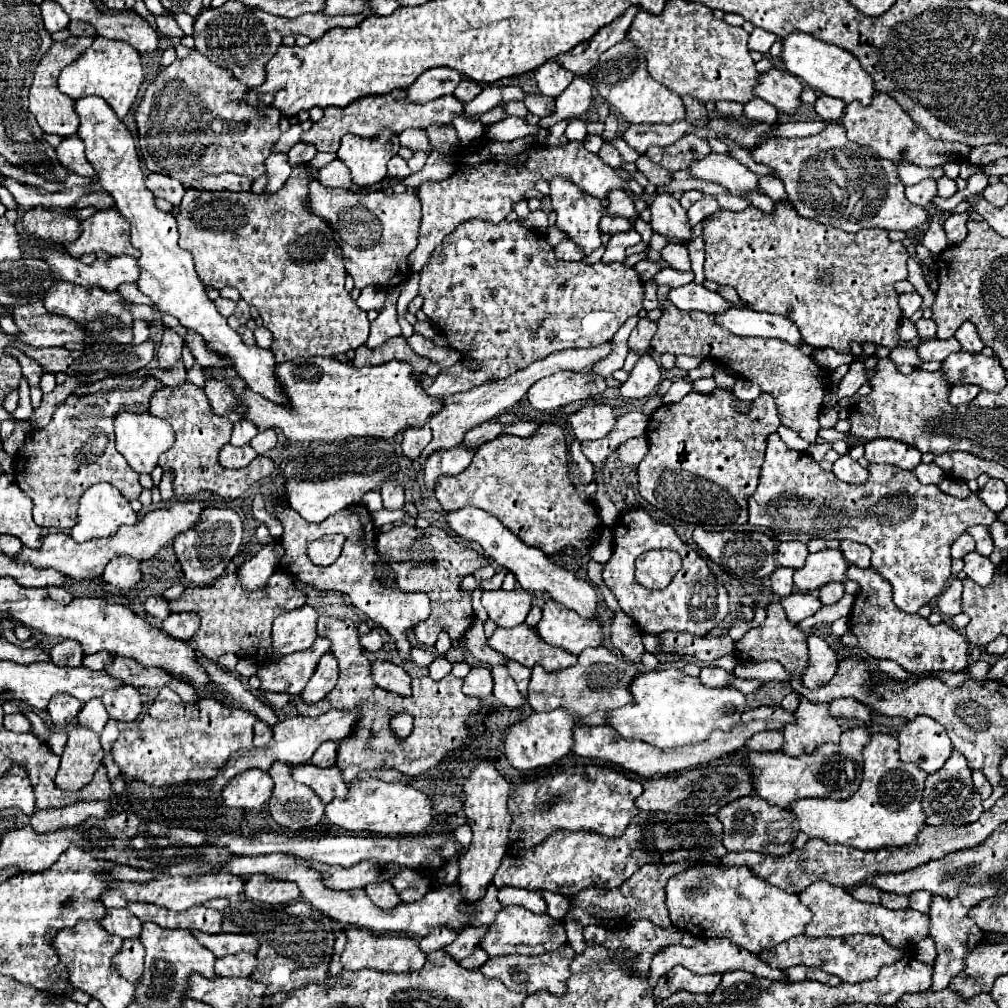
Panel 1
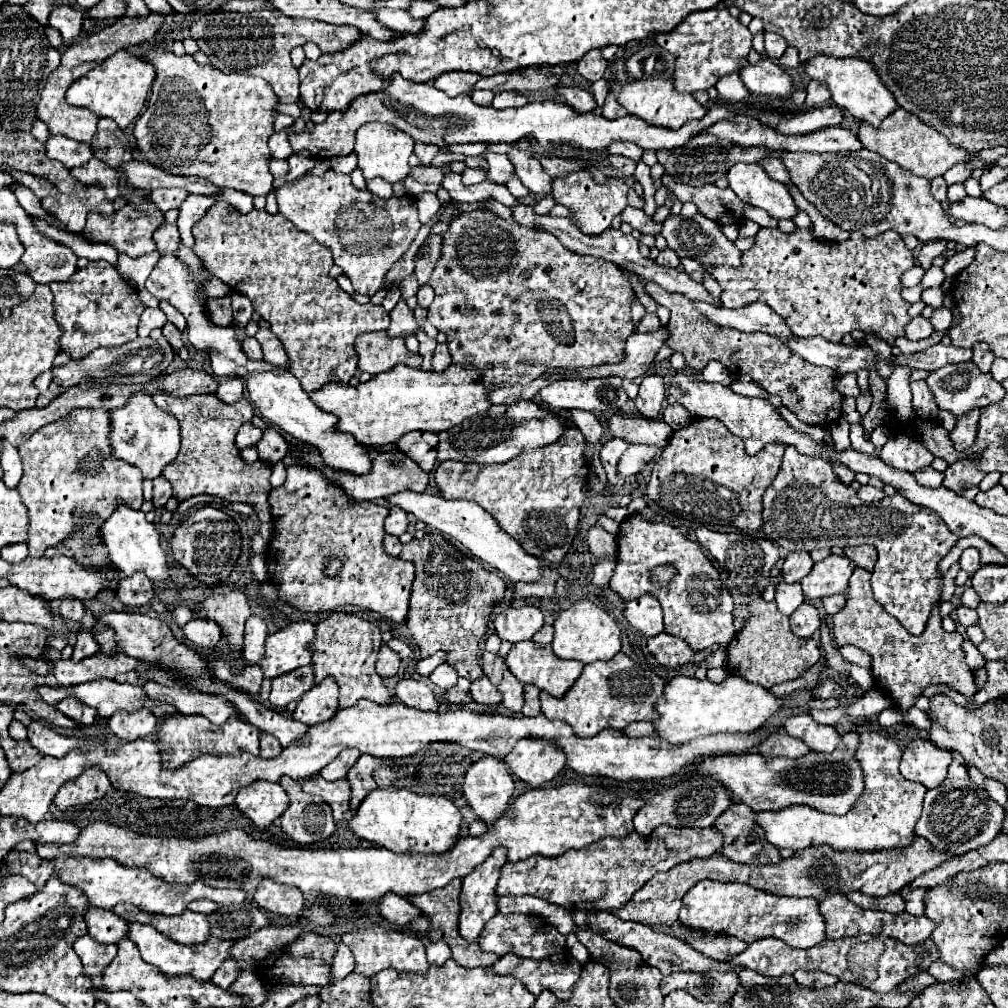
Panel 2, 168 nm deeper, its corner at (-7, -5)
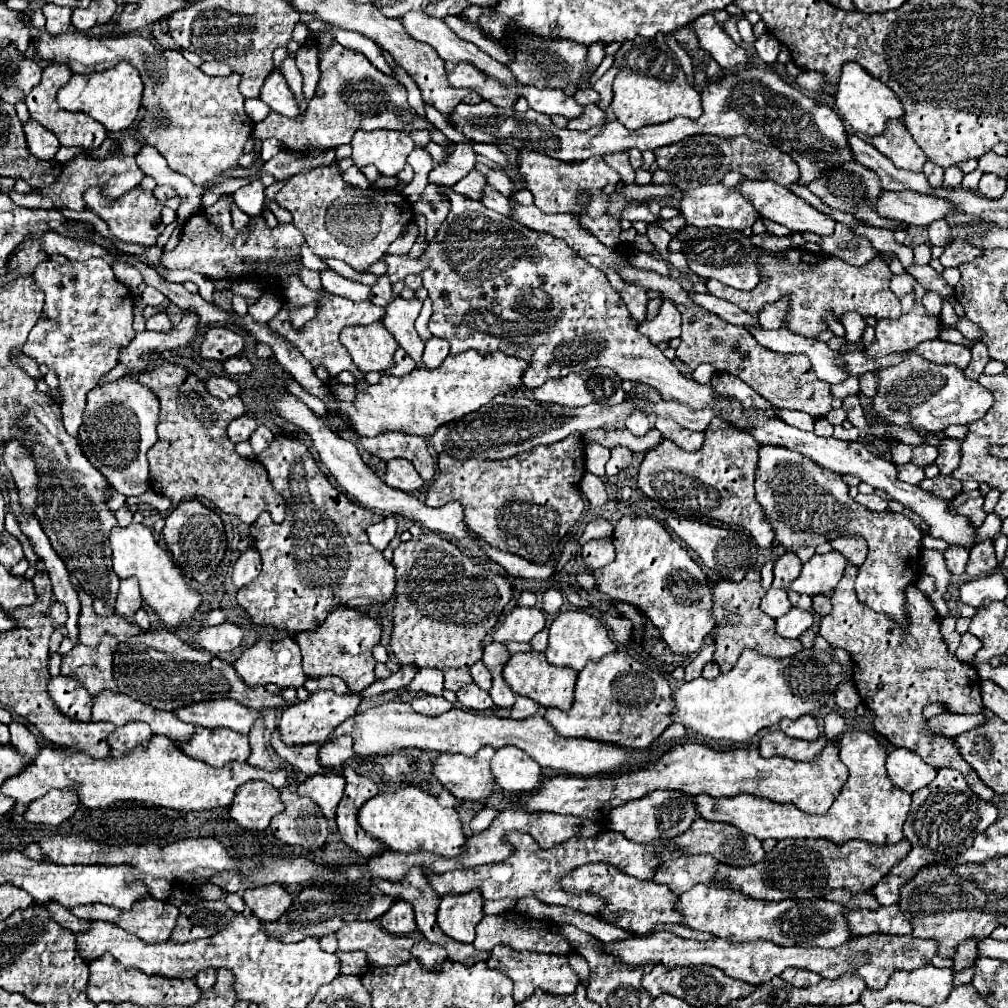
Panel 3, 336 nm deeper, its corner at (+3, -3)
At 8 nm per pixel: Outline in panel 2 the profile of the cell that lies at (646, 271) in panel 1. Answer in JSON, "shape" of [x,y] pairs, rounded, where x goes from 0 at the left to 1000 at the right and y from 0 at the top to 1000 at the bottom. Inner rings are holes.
{"shape":[[[660,248],[660,250],[654,250],[652,258],[650,258],[654,264],[662,264],[662,266],[672,266],[674,264],[674,254],[668,250],[668,248]]]}

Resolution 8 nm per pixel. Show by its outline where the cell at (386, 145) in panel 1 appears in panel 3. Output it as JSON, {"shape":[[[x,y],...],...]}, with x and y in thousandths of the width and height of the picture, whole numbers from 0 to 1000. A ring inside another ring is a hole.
{"shape":[[[356,129],[350,135],[348,147],[350,147],[350,163],[354,167],[370,163],[378,173],[392,175],[404,163],[404,155],[412,147],[412,141],[404,131]]]}

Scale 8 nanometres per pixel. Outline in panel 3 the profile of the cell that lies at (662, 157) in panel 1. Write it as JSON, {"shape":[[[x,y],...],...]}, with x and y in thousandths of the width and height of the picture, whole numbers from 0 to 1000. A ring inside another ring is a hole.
{"shape":[[[701,133],[684,135],[682,139],[676,139],[672,143],[652,147],[650,155],[652,155],[654,167],[664,171],[666,183],[678,188],[715,181],[717,175],[725,169],[731,169],[745,179],[765,179],[775,185],[785,185],[793,179],[793,167],[785,159],[785,155],[777,153],[769,145],[759,145],[759,143],[741,139],[741,135],[737,137],[713,137],[713,135],[701,135]]]}

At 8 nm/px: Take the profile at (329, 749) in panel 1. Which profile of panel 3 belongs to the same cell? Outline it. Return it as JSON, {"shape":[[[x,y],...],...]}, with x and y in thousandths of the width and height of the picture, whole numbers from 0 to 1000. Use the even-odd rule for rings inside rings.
{"shape":[[[334,730],[332,734],[326,734],[318,740],[316,744],[316,754],[322,762],[330,764],[330,766],[338,766],[338,760],[344,752],[348,752],[350,746],[350,734],[348,730]]]}

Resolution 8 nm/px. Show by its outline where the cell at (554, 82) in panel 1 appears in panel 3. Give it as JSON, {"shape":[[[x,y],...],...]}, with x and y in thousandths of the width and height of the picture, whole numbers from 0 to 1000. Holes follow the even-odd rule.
{"shape":[[[580,105],[582,107],[582,115],[578,115],[578,119],[564,119],[564,127],[566,129],[584,129],[590,125],[598,125],[602,121],[602,111],[596,109],[594,105]]]}

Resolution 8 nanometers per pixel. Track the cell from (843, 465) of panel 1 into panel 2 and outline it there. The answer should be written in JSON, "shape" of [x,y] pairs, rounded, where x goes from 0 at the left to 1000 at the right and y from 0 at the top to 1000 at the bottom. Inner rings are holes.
{"shape":[[[858,480],[858,482],[852,484],[850,492],[852,492],[854,496],[858,496],[858,498],[870,498],[870,496],[874,496],[878,490],[876,490],[876,486],[872,486],[872,484],[864,482],[864,480]]]}

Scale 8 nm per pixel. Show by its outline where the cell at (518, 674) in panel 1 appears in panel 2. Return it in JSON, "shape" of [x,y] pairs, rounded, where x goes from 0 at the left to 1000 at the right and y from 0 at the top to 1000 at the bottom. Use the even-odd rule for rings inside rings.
{"shape":[[[529,679],[521,681],[521,700],[519,700],[519,710],[533,710],[537,706],[535,702],[535,683]]]}

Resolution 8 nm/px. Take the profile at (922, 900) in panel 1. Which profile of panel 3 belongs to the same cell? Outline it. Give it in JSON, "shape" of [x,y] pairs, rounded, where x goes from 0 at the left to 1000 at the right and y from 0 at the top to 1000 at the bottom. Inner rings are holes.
{"shape":[[[934,762],[924,778],[920,778],[916,784],[906,788],[906,798],[900,810],[900,815],[896,819],[898,831],[904,835],[904,845],[884,861],[876,873],[872,873],[864,887],[870,891],[874,899],[890,897],[892,895],[892,881],[902,875],[912,861],[924,857],[924,855],[941,855],[947,853],[951,847],[955,847],[959,841],[963,841],[969,827],[979,823],[989,813],[989,802],[983,796],[973,794],[965,788],[965,784],[959,780],[957,772],[951,770],[945,762]]]}

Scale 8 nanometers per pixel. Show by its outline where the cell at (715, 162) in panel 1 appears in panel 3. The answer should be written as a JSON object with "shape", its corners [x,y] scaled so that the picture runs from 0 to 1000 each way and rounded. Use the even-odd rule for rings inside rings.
{"shape":[[[739,179],[731,185],[751,206],[751,210],[755,212],[755,216],[771,220],[787,230],[807,230],[813,234],[824,234],[828,228],[828,218],[814,212],[813,208],[809,208],[805,202],[801,202],[797,196],[789,194],[783,187],[777,187],[769,181],[751,181],[751,179]]]}

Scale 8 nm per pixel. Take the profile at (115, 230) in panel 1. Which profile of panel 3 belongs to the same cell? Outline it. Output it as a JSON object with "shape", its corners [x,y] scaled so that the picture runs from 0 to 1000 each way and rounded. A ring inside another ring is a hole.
{"shape":[[[92,185],[84,190],[84,200],[90,210],[98,212],[106,220],[110,232],[122,240],[130,240],[138,244],[152,244],[158,232],[164,228],[164,222],[160,220],[160,206],[164,204],[164,200],[158,200],[150,188],[142,188],[136,185],[114,198],[110,196],[106,198],[106,194],[102,194],[102,187]]]}

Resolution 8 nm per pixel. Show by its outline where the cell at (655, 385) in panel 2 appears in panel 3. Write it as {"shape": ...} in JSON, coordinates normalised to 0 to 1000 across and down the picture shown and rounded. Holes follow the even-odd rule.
{"shape":[[[634,405],[622,415],[620,423],[622,423],[622,427],[628,429],[630,433],[638,433],[638,431],[642,431],[642,429],[646,427],[646,421],[644,421],[644,417],[642,417],[642,411],[640,411],[638,407],[634,407]]]}

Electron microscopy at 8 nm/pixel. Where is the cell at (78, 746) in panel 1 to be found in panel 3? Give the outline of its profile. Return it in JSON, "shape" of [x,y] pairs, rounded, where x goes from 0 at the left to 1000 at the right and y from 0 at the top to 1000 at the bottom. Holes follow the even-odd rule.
{"shape":[[[51,784],[39,794],[33,794],[23,808],[23,812],[31,817],[51,817],[59,819],[63,813],[70,812],[78,800],[74,794],[74,786],[70,784]]]}

